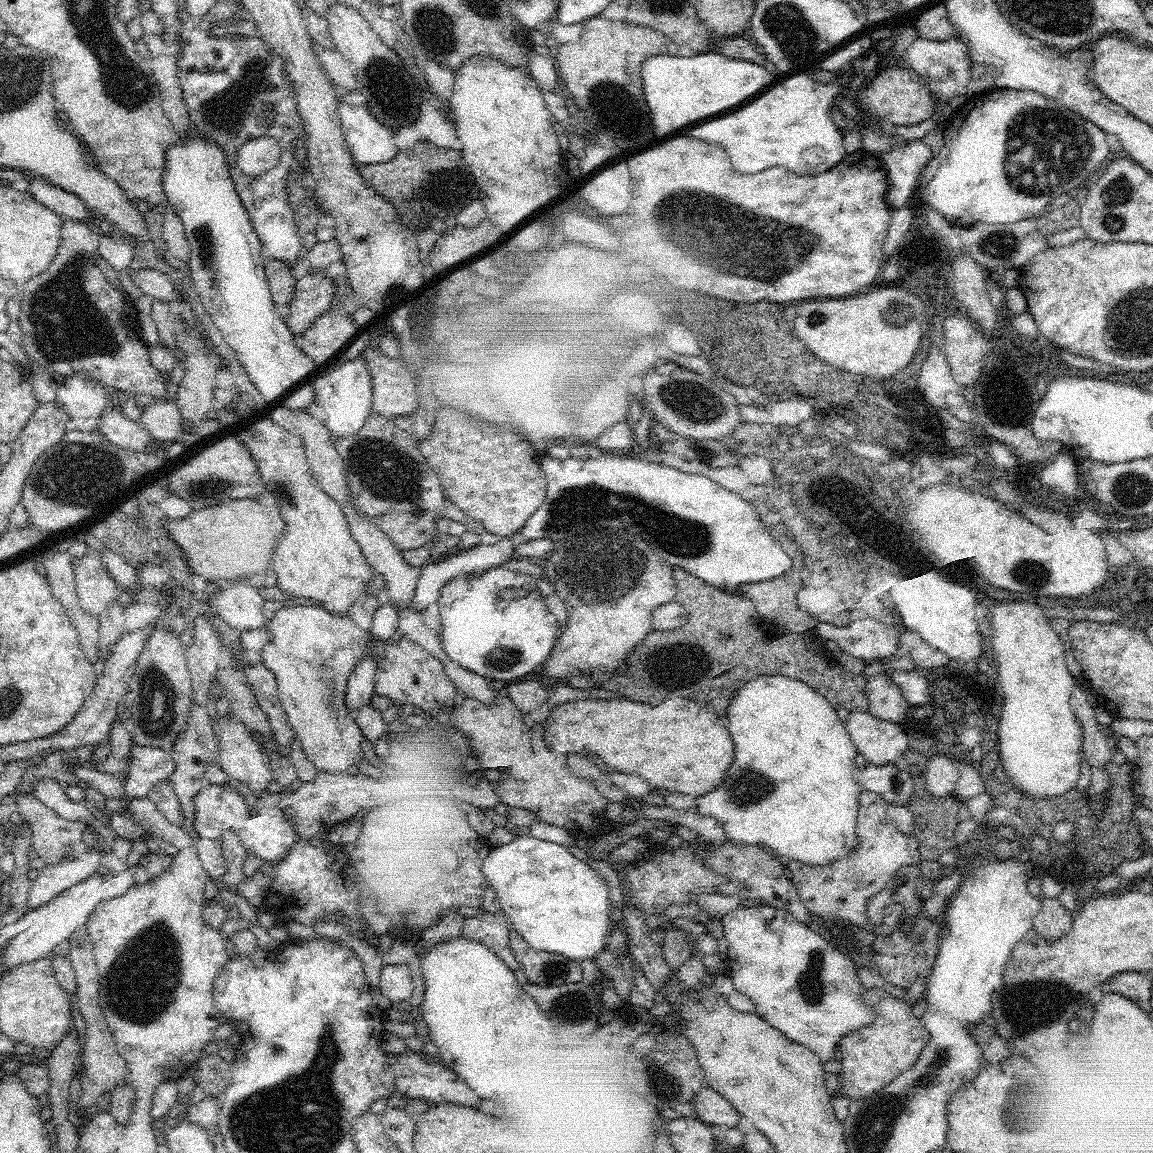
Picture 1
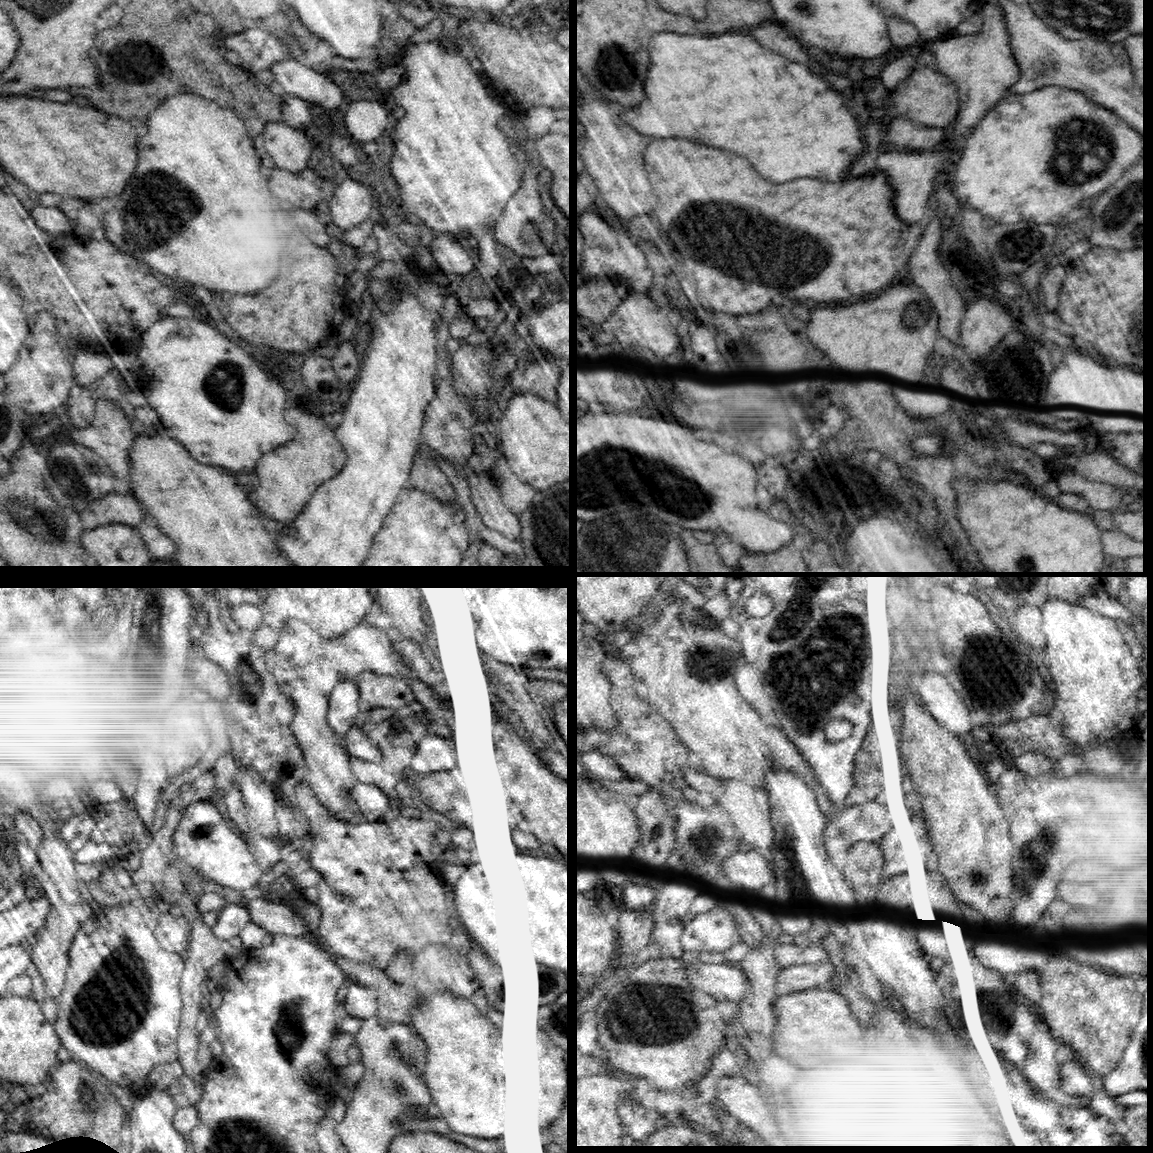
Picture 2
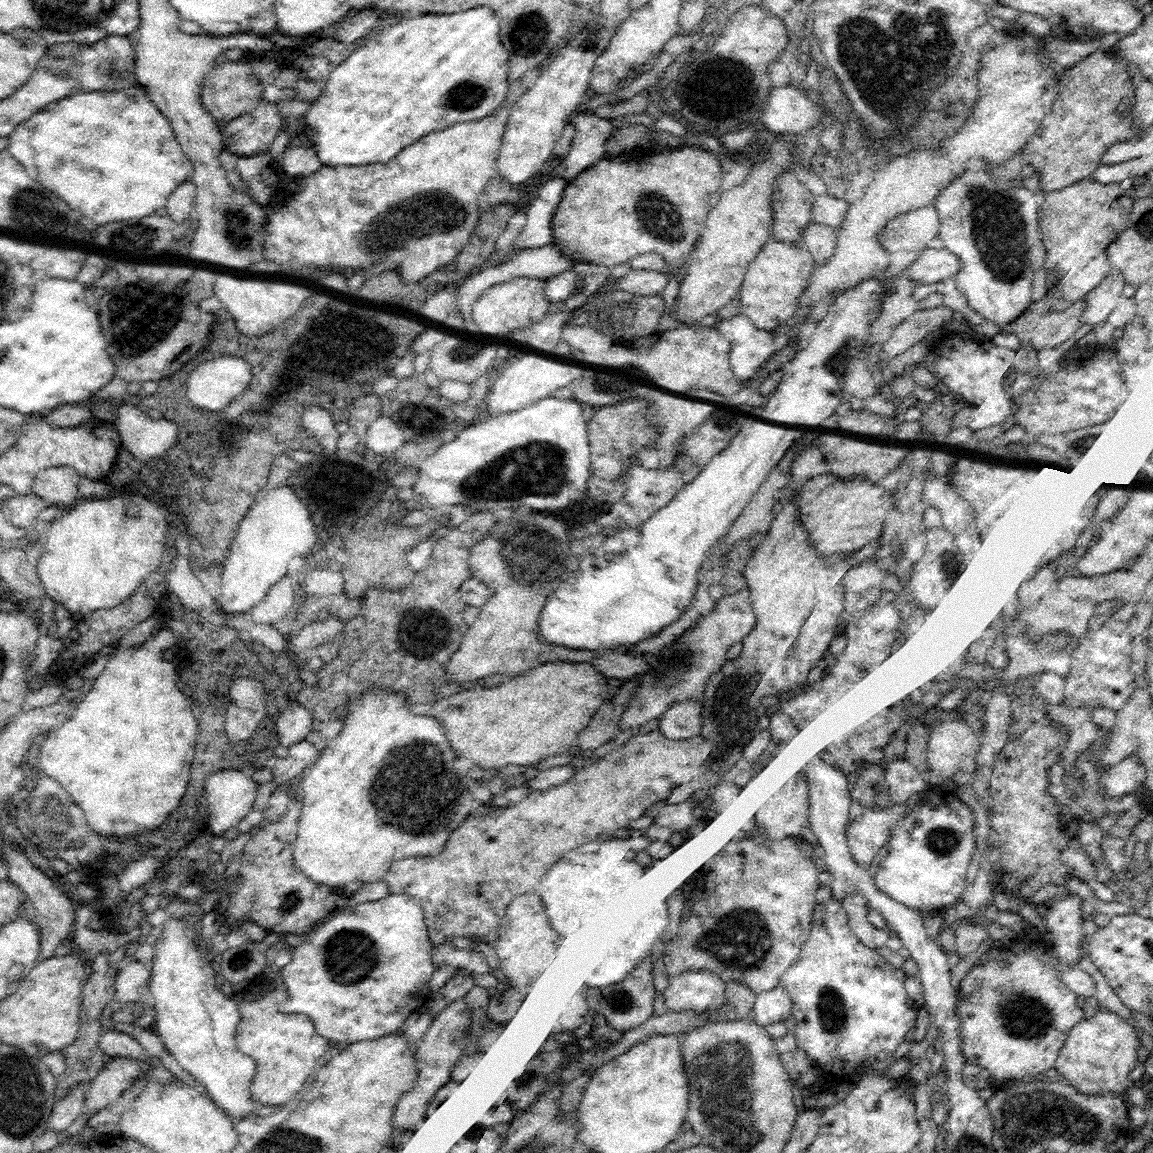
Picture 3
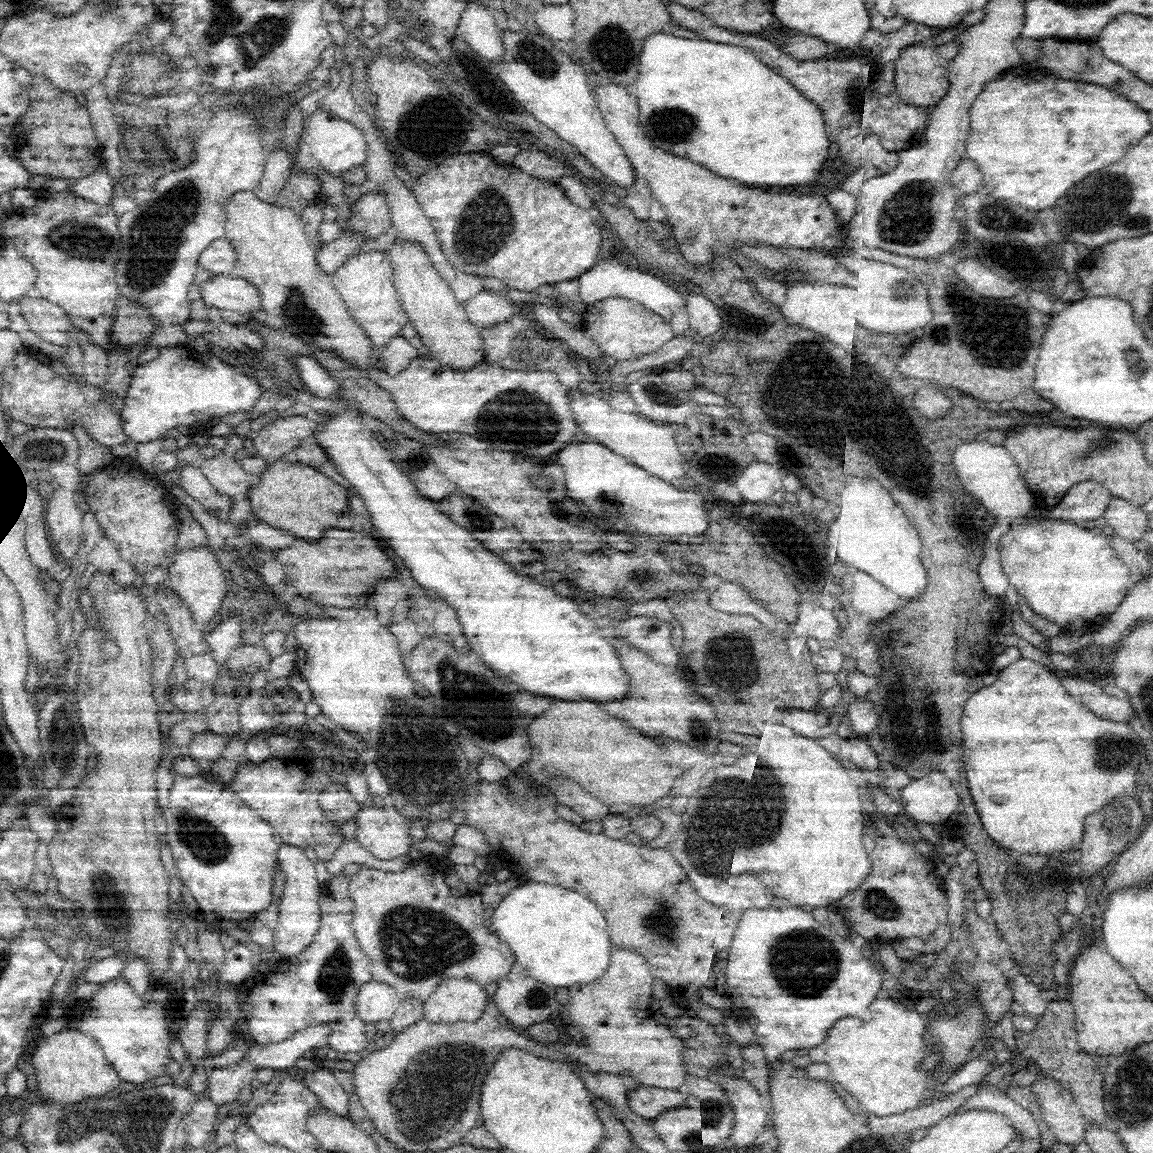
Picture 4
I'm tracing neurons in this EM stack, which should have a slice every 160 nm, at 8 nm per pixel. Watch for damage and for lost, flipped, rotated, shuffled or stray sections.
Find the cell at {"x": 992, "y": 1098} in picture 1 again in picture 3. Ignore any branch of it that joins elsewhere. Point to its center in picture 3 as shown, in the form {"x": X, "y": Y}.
{"x": 178, "y": 1124}

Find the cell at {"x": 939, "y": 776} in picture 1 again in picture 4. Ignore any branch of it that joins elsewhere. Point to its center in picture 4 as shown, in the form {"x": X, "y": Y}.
{"x": 933, "y": 799}

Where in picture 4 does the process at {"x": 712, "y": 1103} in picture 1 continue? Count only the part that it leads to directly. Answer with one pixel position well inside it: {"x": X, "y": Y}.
{"x": 649, "y": 1102}

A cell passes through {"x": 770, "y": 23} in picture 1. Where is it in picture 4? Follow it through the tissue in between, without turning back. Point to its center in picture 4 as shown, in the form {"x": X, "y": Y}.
{"x": 825, "y": 6}

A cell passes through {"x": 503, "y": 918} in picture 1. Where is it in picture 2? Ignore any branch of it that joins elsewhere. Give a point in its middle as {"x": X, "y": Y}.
{"x": 438, "y": 968}

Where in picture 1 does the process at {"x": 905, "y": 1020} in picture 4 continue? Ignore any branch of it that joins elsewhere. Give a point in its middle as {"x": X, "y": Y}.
{"x": 871, "y": 1058}

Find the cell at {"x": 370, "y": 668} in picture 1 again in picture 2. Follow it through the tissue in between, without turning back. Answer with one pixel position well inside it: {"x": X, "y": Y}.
{"x": 344, "y": 706}

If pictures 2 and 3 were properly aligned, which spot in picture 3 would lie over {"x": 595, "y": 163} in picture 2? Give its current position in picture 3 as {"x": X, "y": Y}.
{"x": 547, "y": 143}

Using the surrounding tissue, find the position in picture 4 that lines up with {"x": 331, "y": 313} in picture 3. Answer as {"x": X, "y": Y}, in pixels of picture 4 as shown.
{"x": 815, "y": 368}

